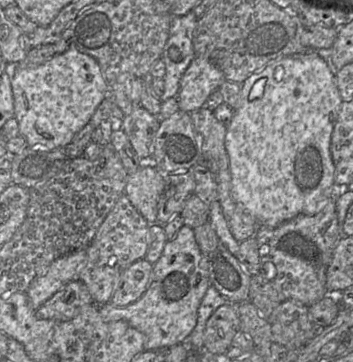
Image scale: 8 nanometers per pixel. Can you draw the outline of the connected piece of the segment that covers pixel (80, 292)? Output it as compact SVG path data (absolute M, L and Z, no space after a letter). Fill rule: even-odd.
M75 280L64 285L45 301L36 310L36 315L40 319L67 321L92 304L94 301L85 284Z

